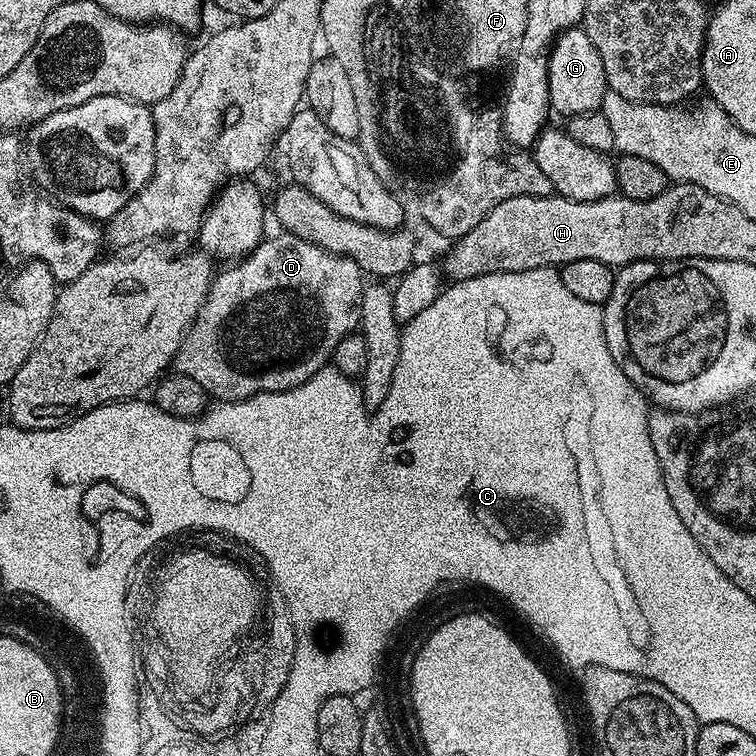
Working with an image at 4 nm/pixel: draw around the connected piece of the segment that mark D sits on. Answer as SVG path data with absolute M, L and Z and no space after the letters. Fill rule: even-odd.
M286 231L279 235L269 235L253 252L225 267L225 272L215 273L196 321L176 354L175 371L200 382L217 401L245 400L259 392L281 392L306 382L335 357L338 342L355 333L360 323L360 295L366 280L358 265Z

